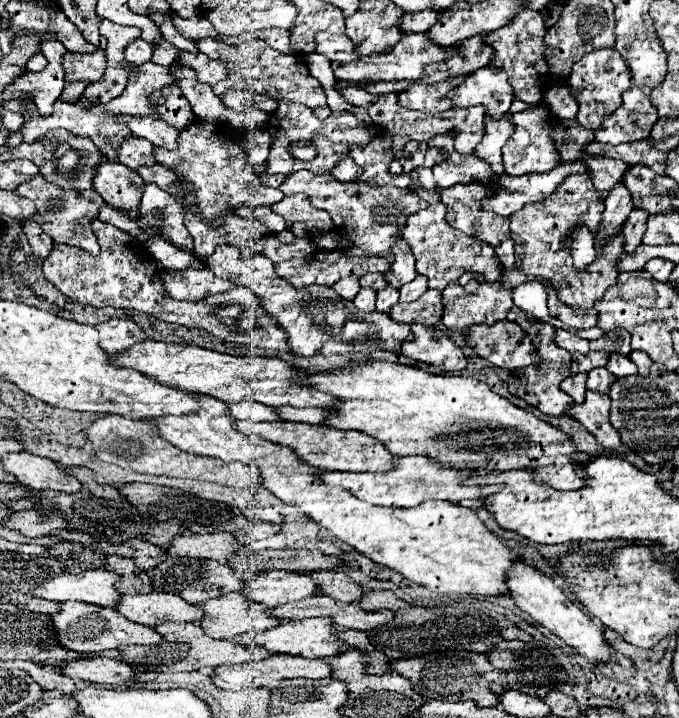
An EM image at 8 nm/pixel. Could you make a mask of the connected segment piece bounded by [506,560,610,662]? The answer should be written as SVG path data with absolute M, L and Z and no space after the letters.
M518 560L512 562L512 568L506 574L506 586L510 592L510 598L514 600L514 604L532 616L532 620L544 628L548 628L552 634L556 634L558 638L562 638L568 646L576 648L578 654L586 656L592 662L604 662L608 660L608 648L606 648L606 638L604 638L604 628L596 626L588 614L584 614L574 602L570 602L562 588L558 588L554 584L554 580L550 576L546 576L540 568L528 564L526 560Z

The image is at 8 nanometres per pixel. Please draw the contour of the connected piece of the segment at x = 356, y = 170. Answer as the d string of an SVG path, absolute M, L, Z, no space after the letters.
M342 156L340 162L332 168L332 174L334 174L338 180L346 182L346 180L354 180L354 178L358 178L358 176L362 174L362 168L360 168L356 162L352 162L352 158Z

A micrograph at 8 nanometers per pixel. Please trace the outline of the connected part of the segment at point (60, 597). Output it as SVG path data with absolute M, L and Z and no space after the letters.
M104 568L86 570L80 574L64 574L54 580L48 580L46 584L38 586L34 594L46 600L56 600L56 602L78 600L78 602L114 608L122 598L120 592L116 590L118 580L120 580L120 574Z

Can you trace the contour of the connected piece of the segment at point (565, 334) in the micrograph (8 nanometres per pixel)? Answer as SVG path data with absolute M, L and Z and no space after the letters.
M554 328L554 342L568 350L568 352L580 352L580 354L586 354L588 352L588 340L576 336L574 332L570 330L562 330L562 328Z

